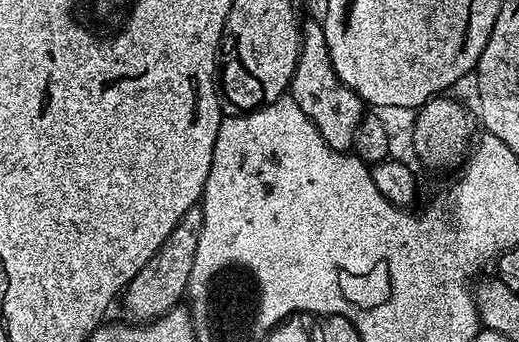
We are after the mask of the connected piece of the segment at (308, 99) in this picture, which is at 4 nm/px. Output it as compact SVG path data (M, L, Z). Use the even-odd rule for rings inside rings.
M319 21L303 23L290 97L296 101L298 108L302 108L302 112L306 112L306 116L316 125L322 140L330 149L345 152L352 150L354 132L358 132L358 124L366 113L366 104L334 72L334 64L326 48L324 28Z

